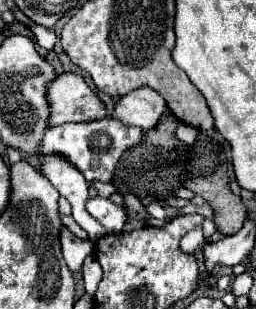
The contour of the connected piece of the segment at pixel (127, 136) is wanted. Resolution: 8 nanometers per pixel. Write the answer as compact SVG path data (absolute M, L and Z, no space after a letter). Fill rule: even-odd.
M100 118L94 122L66 122L54 128L48 128L44 132L44 138L40 142L42 154L56 154L66 158L74 168L78 168L88 182L102 180L110 182L112 174L116 170L116 164L128 148L138 144L142 140L142 130L134 126L126 126L116 118Z

